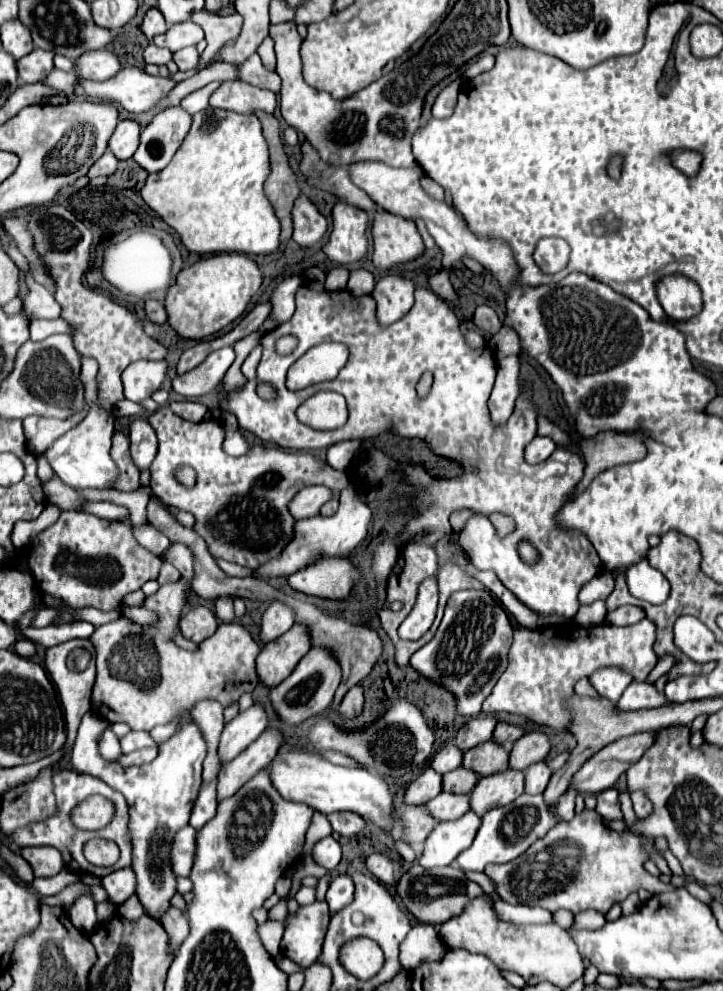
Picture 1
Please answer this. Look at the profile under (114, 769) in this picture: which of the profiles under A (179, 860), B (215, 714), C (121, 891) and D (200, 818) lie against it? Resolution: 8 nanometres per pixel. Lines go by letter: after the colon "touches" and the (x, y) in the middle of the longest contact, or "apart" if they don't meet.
A: touches (170, 849)
B: touches (199, 727)
C: touches (135, 878)
D: touches (193, 804)

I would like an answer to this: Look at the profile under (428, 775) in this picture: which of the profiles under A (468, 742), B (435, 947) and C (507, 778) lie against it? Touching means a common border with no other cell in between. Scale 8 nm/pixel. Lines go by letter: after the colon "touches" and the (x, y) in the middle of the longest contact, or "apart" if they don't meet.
A: apart
B: apart
C: apart

